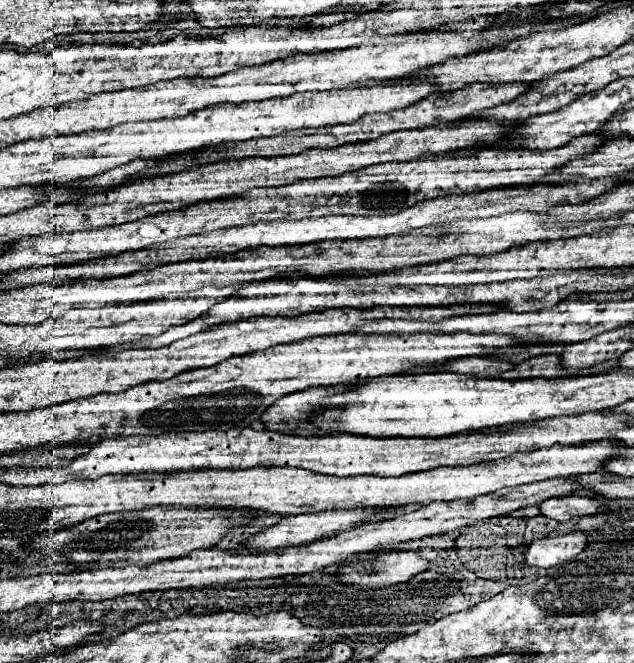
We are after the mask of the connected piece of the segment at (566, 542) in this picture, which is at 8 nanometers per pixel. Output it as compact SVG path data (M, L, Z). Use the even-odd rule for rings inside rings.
M573 531L567 535L559 535L559 537L545 537L545 539L533 541L527 547L525 563L531 567L539 567L539 569L555 567L563 561L575 559L587 545L589 541L583 531Z

